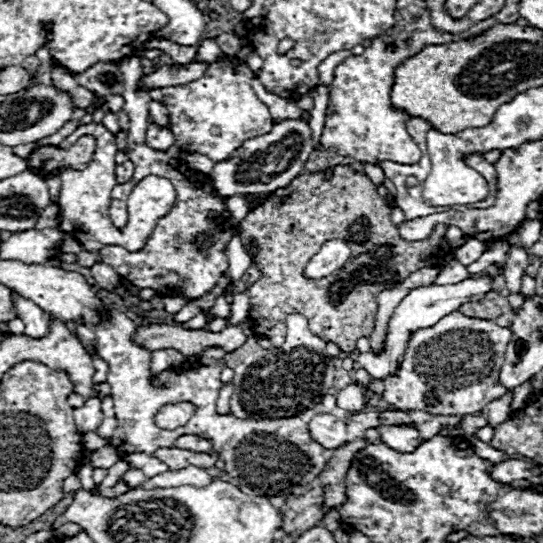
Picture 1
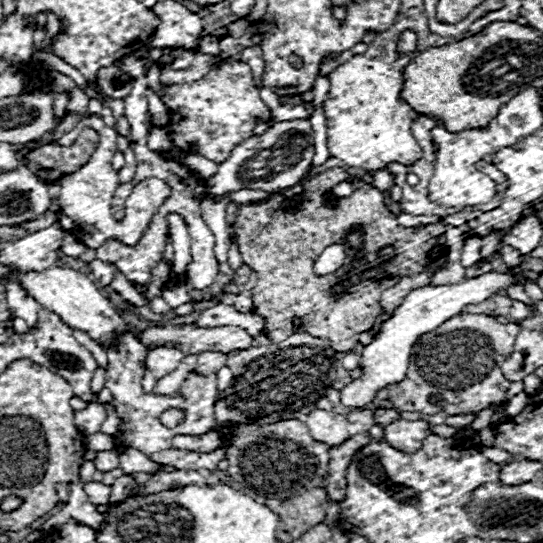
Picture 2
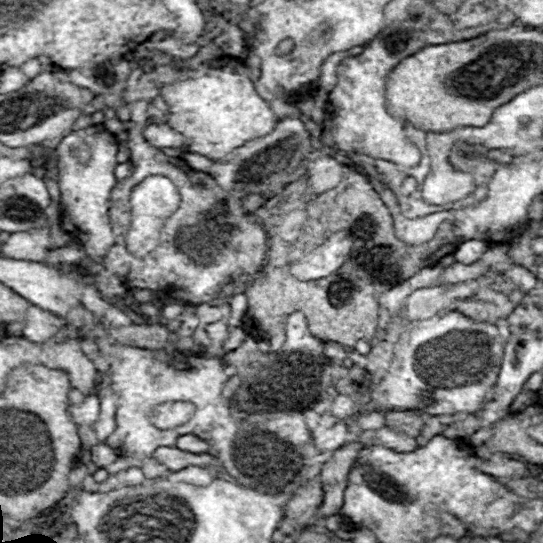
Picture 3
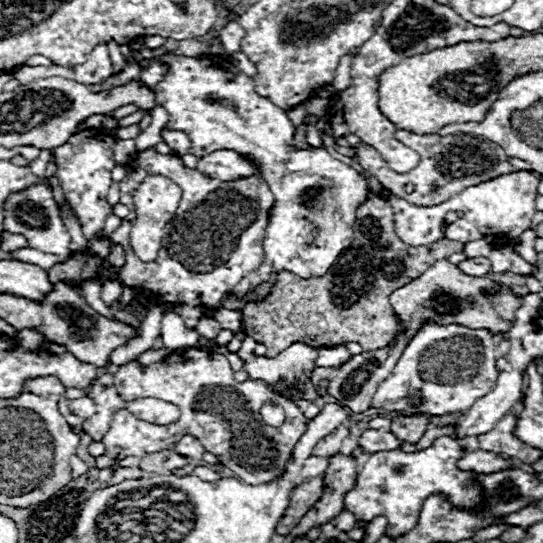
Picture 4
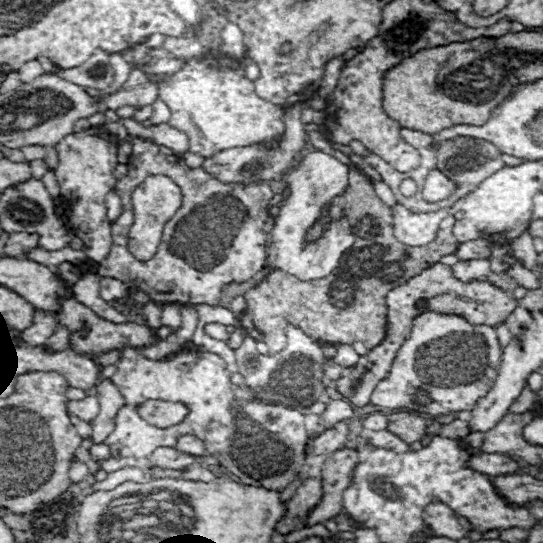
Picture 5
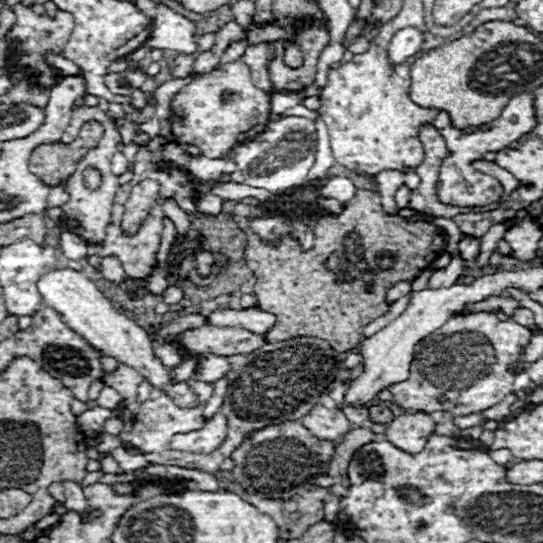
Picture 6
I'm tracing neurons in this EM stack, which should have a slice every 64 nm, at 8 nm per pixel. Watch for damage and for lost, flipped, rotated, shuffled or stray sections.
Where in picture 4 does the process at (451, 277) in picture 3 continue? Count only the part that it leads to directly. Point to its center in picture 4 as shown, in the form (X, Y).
(480, 267)

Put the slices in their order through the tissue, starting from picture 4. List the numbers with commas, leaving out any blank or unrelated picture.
4, 5, 3, 1, 2, 6

